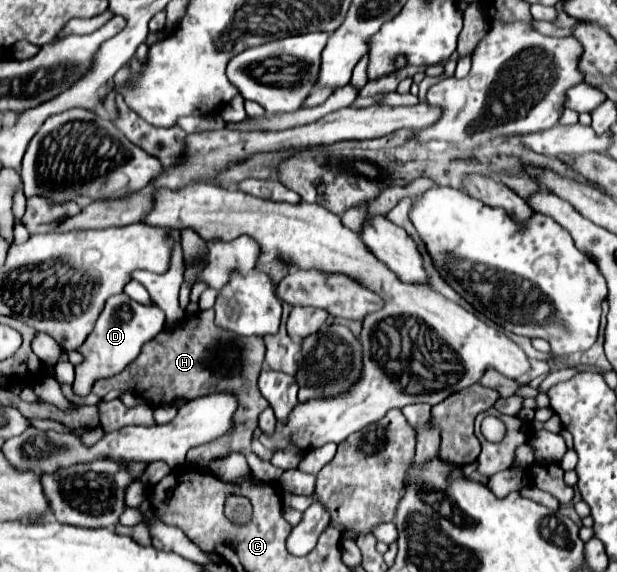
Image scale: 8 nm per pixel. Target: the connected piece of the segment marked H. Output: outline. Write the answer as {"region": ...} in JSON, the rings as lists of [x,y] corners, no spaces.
{"region":[[[197,311],[195,315],[177,321],[173,329],[163,329],[155,339],[143,345],[139,357],[119,375],[99,379],[93,385],[93,393],[105,397],[107,391],[139,391],[139,381],[143,381],[143,401],[155,409],[159,405],[173,405],[177,401],[189,401],[195,397],[223,393],[231,389],[239,397],[239,409],[235,411],[235,429],[219,441],[209,441],[207,445],[197,445],[187,451],[187,465],[211,473],[211,461],[223,459],[231,453],[247,453],[251,449],[251,433],[257,427],[259,413],[269,405],[257,387],[257,377],[263,365],[265,345],[261,337],[239,337],[237,333],[227,333],[215,325],[215,311]]]}

